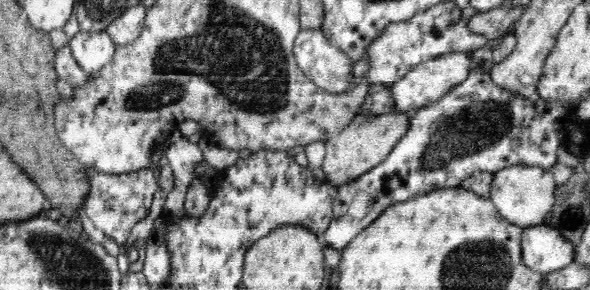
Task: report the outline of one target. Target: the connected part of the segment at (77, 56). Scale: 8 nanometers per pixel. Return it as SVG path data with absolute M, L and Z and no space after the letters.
M104 30L100 32L77 32L69 41L72 56L80 68L90 75L104 68L116 50L115 41Z

